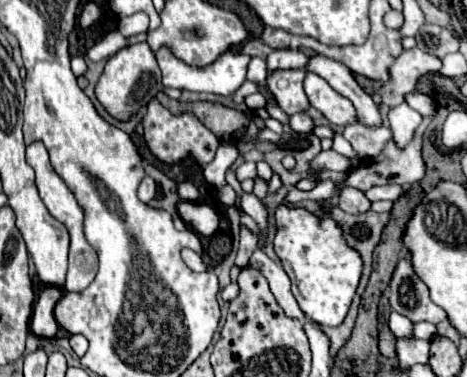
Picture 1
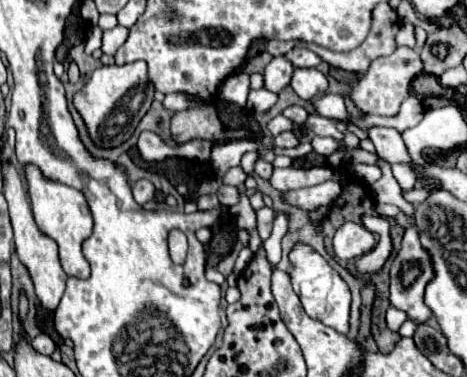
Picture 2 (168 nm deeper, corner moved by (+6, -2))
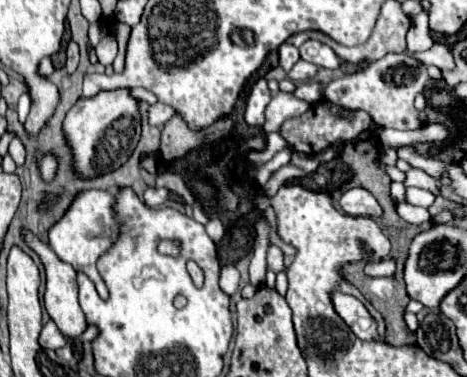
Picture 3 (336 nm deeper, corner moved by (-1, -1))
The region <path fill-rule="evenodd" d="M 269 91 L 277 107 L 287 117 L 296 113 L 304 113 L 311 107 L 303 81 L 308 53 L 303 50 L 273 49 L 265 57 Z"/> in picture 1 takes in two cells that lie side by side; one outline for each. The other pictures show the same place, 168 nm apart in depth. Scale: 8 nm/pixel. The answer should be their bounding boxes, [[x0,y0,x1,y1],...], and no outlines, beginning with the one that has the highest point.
[[265,49,308,76],[266,69,311,118]]

